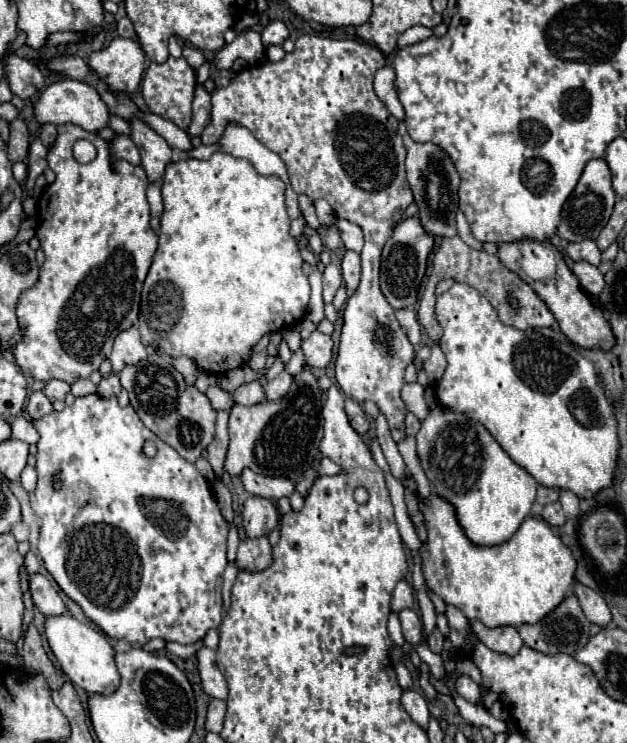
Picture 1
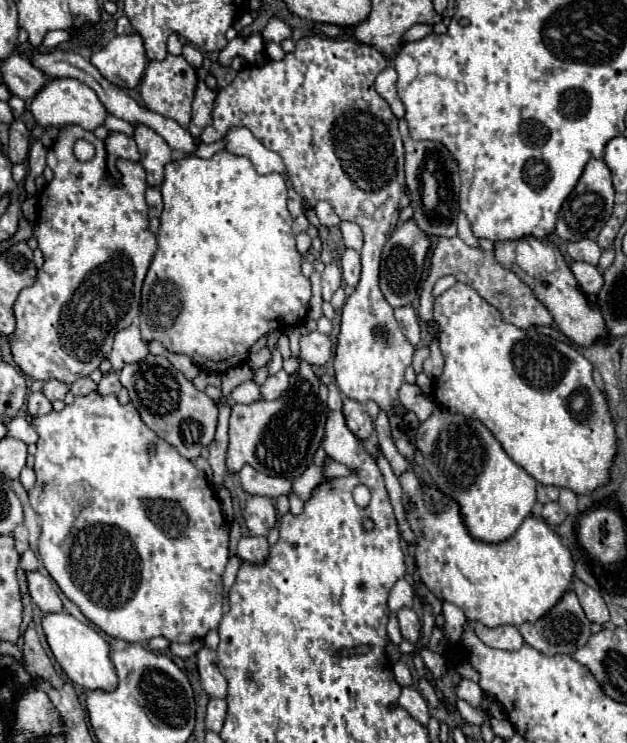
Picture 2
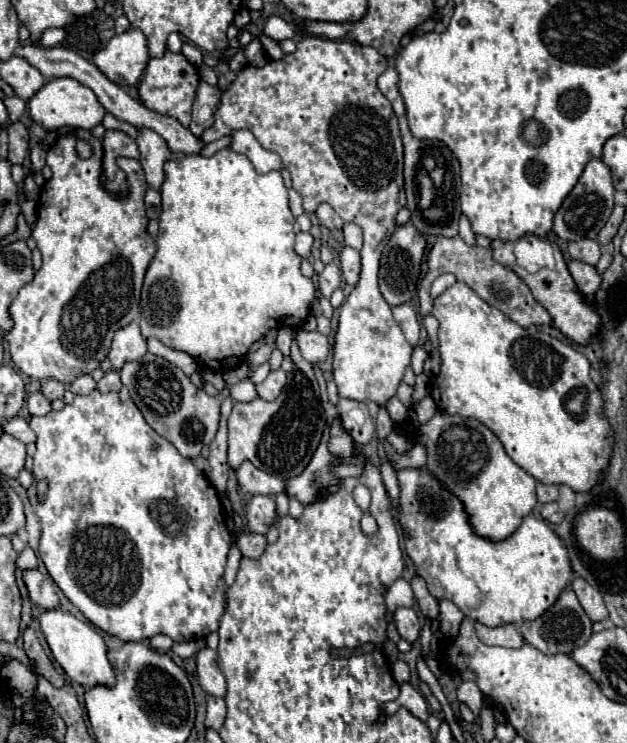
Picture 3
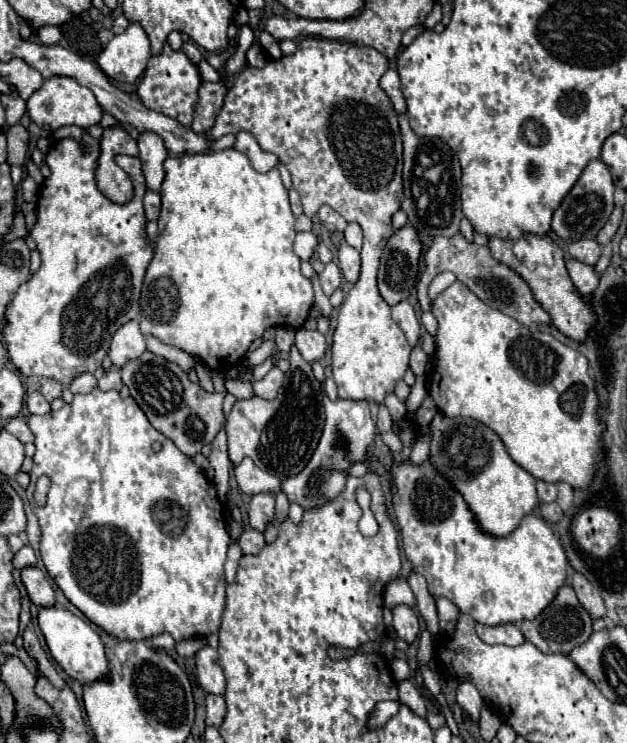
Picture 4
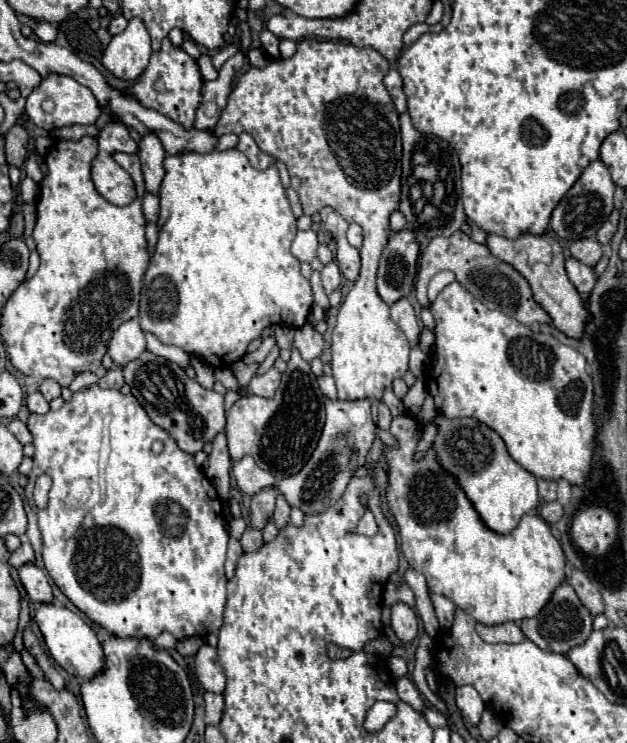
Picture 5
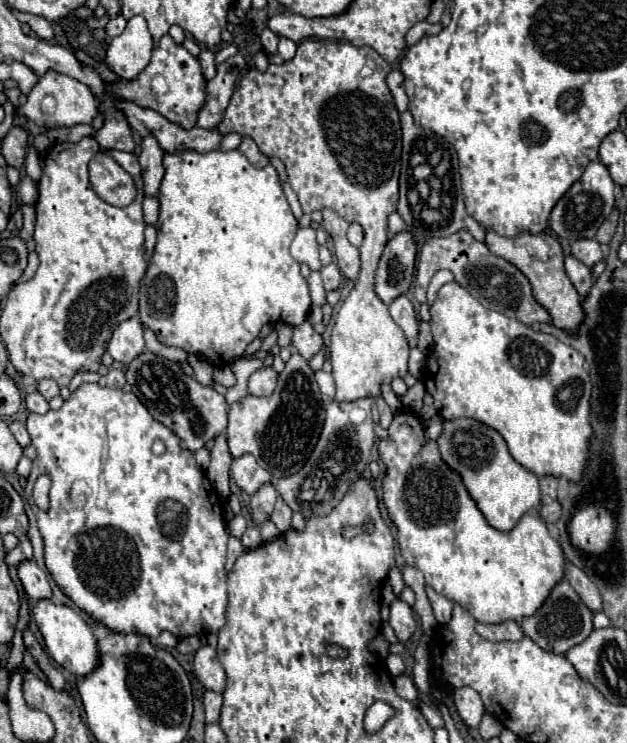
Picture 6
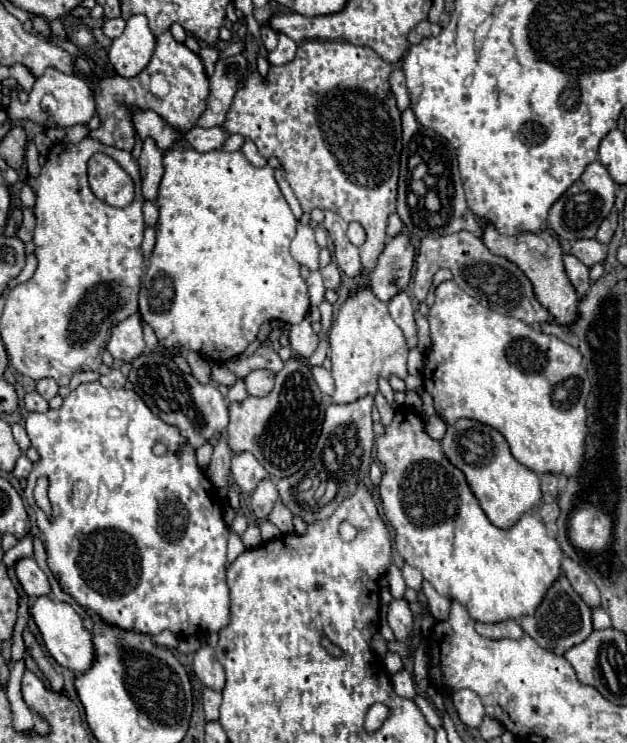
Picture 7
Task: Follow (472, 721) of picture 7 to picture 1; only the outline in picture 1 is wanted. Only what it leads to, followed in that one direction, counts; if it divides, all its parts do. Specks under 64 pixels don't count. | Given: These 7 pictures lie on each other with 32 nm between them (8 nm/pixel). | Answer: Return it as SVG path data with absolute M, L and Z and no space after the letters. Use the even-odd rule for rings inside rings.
M458 674L458 676L456 676L456 690L458 690L458 694L464 696L468 702L472 702L472 704L478 704L478 702L480 702L480 690L478 690L478 686L472 682L470 676Z

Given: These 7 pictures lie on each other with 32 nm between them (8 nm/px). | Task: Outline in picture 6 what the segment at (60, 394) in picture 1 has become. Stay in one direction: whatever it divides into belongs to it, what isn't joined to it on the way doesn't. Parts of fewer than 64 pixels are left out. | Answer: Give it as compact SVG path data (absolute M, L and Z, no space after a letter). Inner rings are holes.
M40 380L40 384L38 384L38 392L46 398L46 400L52 400L54 396L60 396L60 388L58 388L58 384L54 382L54 380Z

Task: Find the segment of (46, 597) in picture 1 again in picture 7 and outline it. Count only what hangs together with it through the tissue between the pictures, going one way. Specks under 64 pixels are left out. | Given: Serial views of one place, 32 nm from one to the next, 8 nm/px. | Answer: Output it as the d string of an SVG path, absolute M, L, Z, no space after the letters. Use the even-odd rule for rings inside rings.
M24 558L16 564L16 576L24 588L24 592L32 598L50 596L50 584L46 574L38 568L34 558Z

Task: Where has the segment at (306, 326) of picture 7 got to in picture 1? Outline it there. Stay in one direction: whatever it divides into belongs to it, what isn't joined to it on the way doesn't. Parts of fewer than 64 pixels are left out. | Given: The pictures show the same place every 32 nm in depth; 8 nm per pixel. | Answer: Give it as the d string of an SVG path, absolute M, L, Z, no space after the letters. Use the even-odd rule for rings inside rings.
M314 330L310 334L310 338L302 342L302 350L304 350L304 356L312 368L326 368L332 360L334 342L328 334Z

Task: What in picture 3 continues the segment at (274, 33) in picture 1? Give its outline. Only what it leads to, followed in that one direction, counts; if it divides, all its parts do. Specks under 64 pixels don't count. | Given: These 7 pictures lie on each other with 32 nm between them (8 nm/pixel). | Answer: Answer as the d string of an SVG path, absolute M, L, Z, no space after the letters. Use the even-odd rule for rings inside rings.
M280 16L268 18L268 22L264 26L264 34L268 38L272 38L274 42L282 42L286 38L292 38L296 34L296 30L298 30L298 26L290 24L290 22L284 22Z

